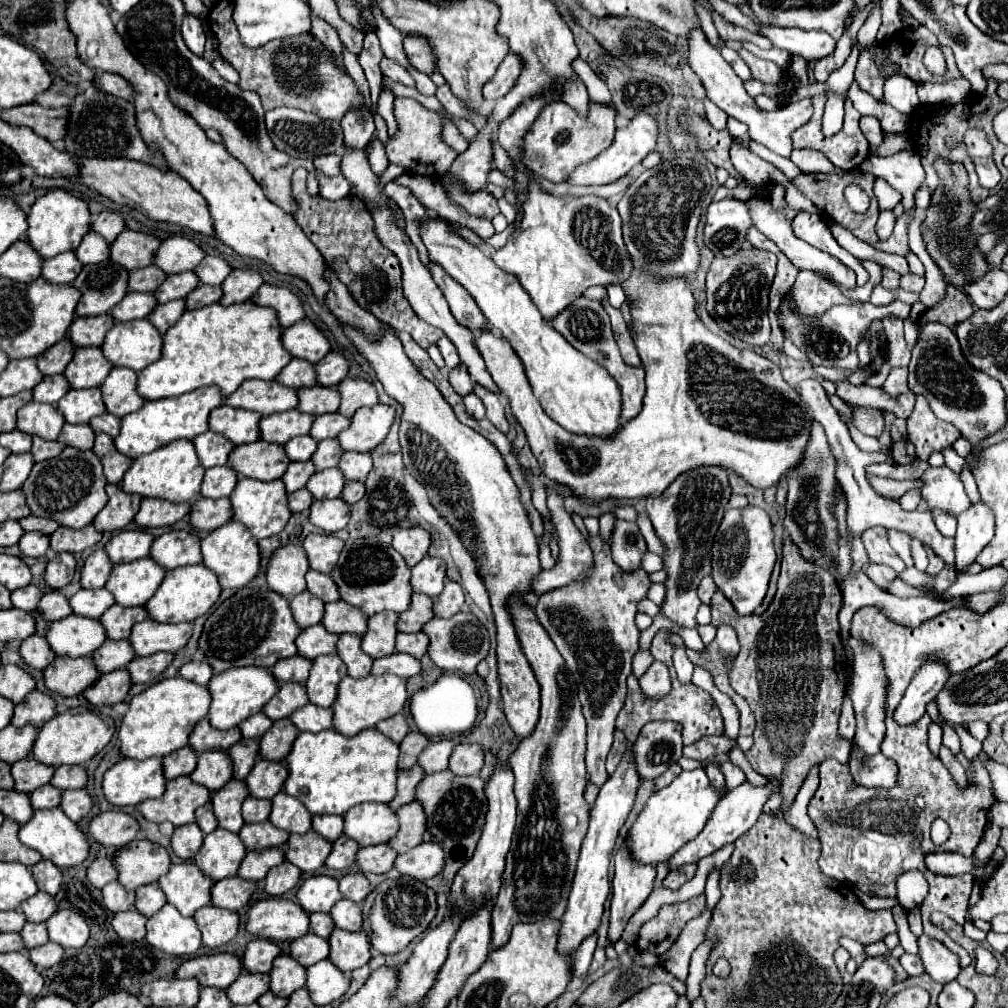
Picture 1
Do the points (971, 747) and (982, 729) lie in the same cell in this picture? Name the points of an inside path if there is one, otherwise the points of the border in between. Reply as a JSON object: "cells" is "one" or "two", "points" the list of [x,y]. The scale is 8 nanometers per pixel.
{"cells":"two","points":[[966,725],[967,730],[969,730],[969,732],[976,739],[978,739],[978,741],[983,742]]}

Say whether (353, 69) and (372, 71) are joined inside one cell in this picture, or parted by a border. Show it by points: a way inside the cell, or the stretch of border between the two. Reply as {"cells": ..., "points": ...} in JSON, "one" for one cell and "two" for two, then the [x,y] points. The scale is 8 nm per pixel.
{"cells":"two","points":[[357,56],[359,65],[362,67],[365,77],[369,83],[369,90],[371,92],[371,108],[369,109]]}

